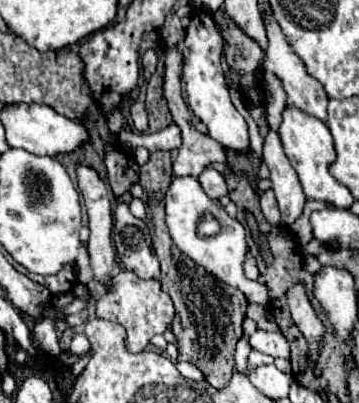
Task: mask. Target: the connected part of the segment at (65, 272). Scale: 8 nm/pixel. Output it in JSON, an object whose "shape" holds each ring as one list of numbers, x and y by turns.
{"shape":[[67,264,63,266,57,274,51,274,51,276,39,276,39,274,29,274,35,282,43,284,51,294,59,294,59,292,69,292,73,290,77,278,75,278,75,272,73,268]]}

